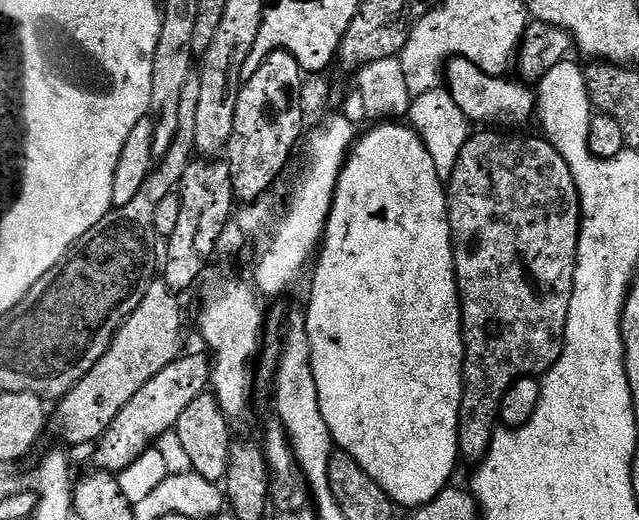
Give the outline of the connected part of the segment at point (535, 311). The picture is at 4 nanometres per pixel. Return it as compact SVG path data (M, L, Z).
M480 130L477 134L469 135L462 152L458 156L457 165L454 166L453 174L446 181L446 191L448 194L448 221L452 227L452 253L454 254L454 270L456 271L456 285L460 291L460 321L462 322L462 334L464 335L464 393L462 394L462 402L460 403L460 421L458 422L458 446L460 447L460 455L466 461L469 460L472 466L479 465L481 460L486 458L486 454L492 445L492 435L498 430L498 421L500 419L500 407L502 406L502 398L506 398L506 390L510 390L510 386L514 386L514 382L525 378L540 378L544 373L548 372L556 365L558 358L564 349L564 331L566 330L566 318L570 314L570 298L574 290L574 274L576 273L576 259L578 258L578 246L580 245L580 195L576 189L574 178L570 174L570 166L566 166L566 162L562 158L562 154L558 154L558 150L554 150L554 146L549 140L536 136L516 136L520 134L508 134L512 136L503 136L500 132L492 132L500 130Z

